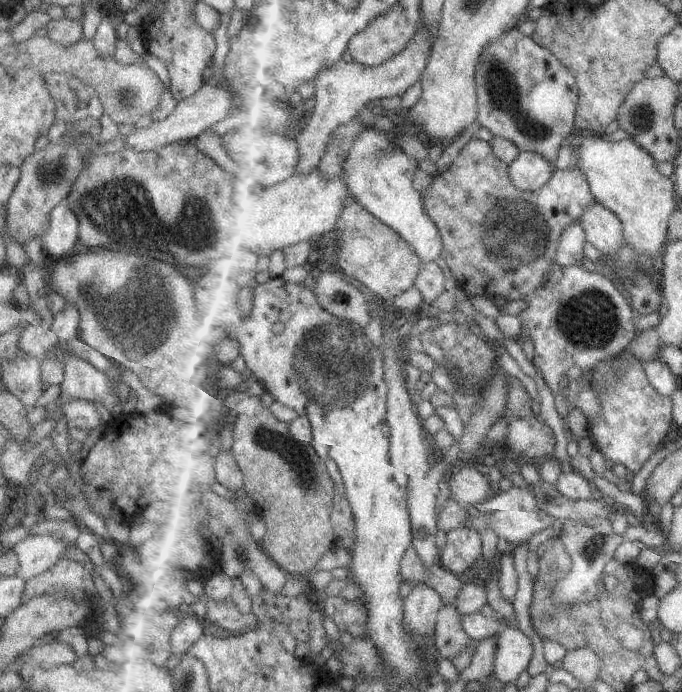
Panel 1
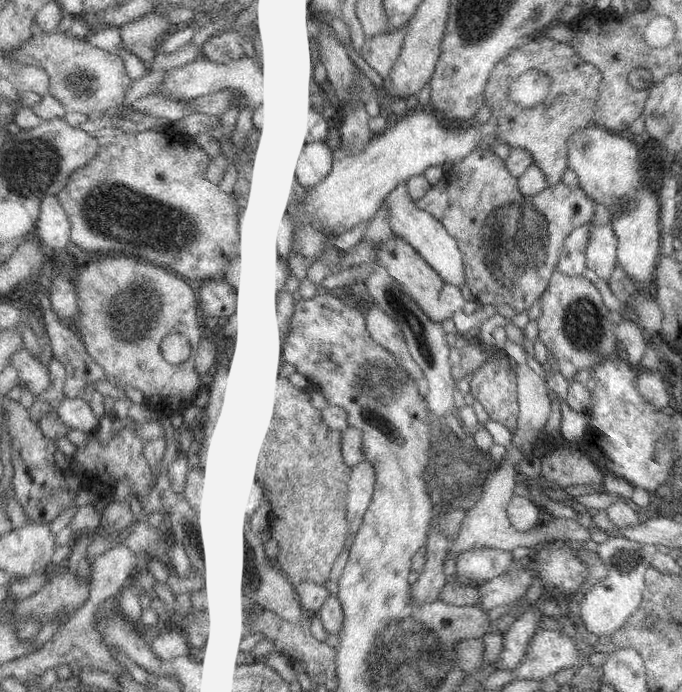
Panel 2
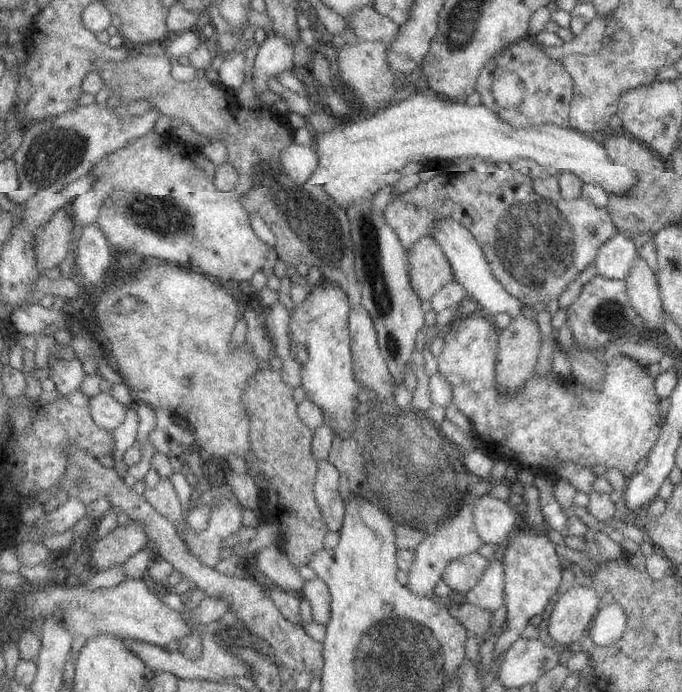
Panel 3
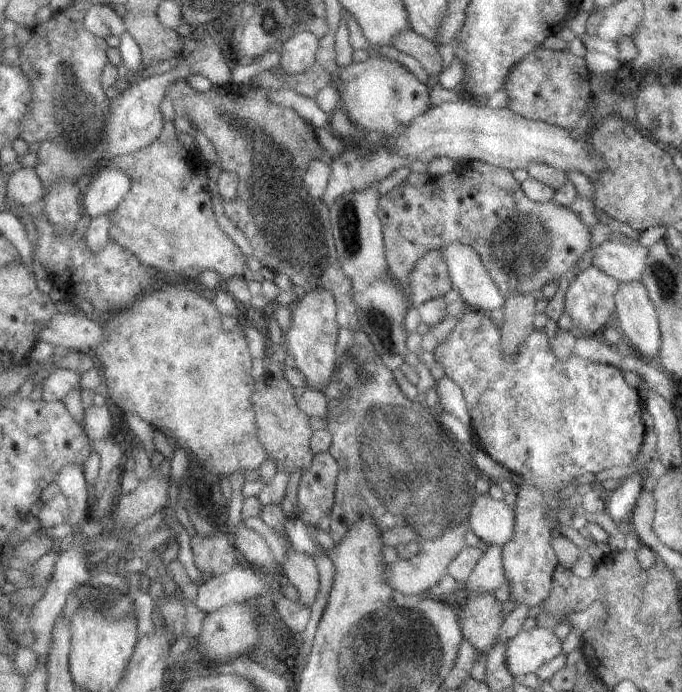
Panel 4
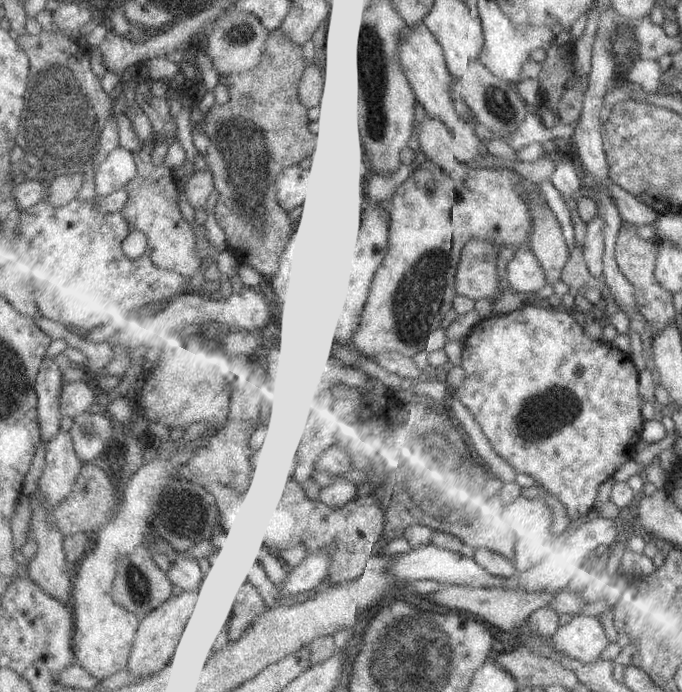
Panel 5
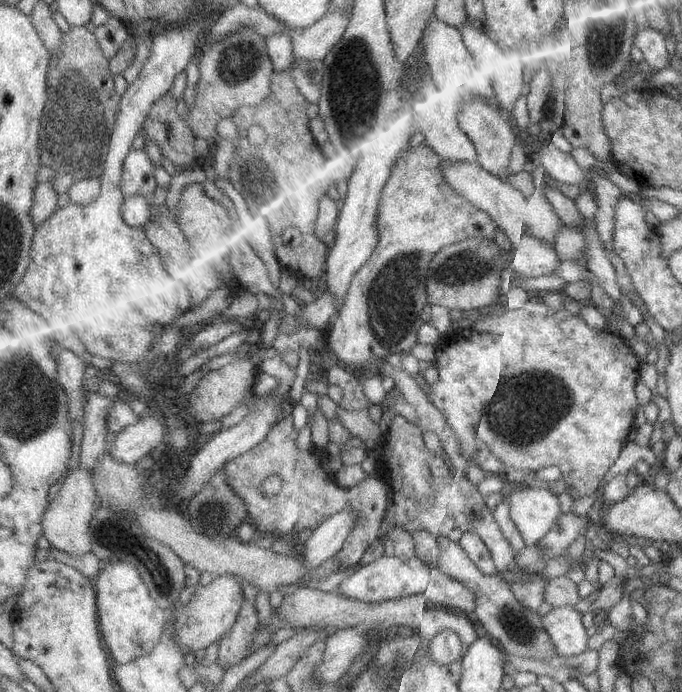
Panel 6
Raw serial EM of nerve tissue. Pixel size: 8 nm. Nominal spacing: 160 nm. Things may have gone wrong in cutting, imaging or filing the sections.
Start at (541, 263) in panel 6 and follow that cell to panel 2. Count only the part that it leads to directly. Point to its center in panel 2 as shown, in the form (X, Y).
(427, 234)

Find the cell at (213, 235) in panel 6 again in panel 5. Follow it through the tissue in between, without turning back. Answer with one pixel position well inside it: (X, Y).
(198, 190)

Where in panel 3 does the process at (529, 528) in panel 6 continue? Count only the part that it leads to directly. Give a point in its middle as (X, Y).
(495, 519)

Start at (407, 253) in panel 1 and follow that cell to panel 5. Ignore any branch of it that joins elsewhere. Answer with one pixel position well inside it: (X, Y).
(477, 279)

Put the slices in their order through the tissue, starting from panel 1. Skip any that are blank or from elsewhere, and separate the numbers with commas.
1, 2, 3, 4, 5, 6

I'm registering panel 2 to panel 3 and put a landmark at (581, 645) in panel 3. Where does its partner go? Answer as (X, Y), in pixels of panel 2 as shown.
(622, 639)

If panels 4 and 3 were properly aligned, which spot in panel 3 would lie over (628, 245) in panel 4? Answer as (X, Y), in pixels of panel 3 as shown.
(643, 247)

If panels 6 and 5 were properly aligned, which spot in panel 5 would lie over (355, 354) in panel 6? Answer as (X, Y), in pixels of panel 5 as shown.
(366, 359)

